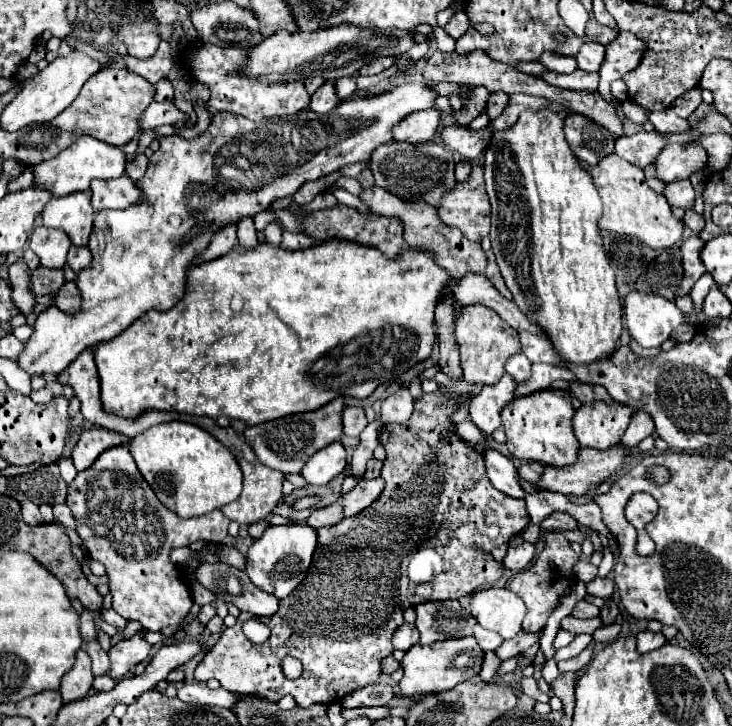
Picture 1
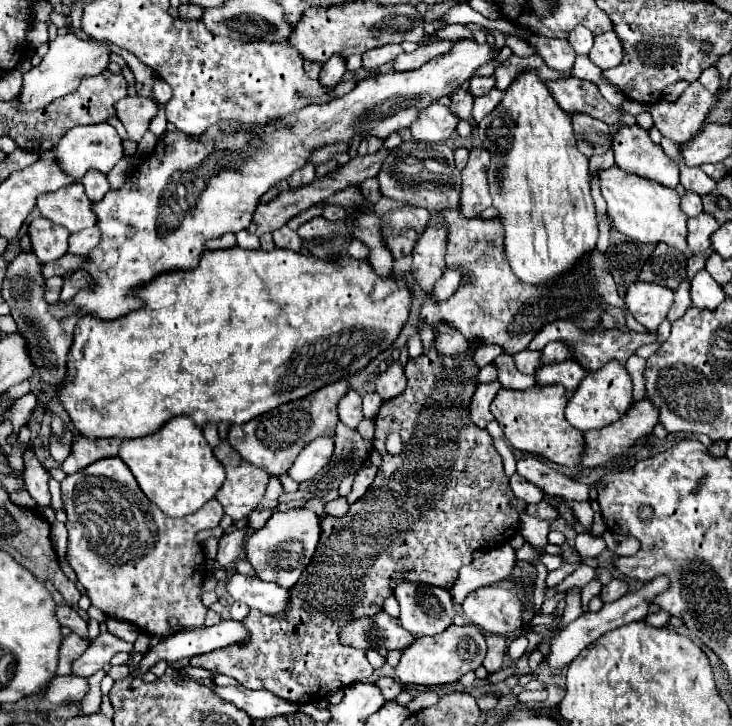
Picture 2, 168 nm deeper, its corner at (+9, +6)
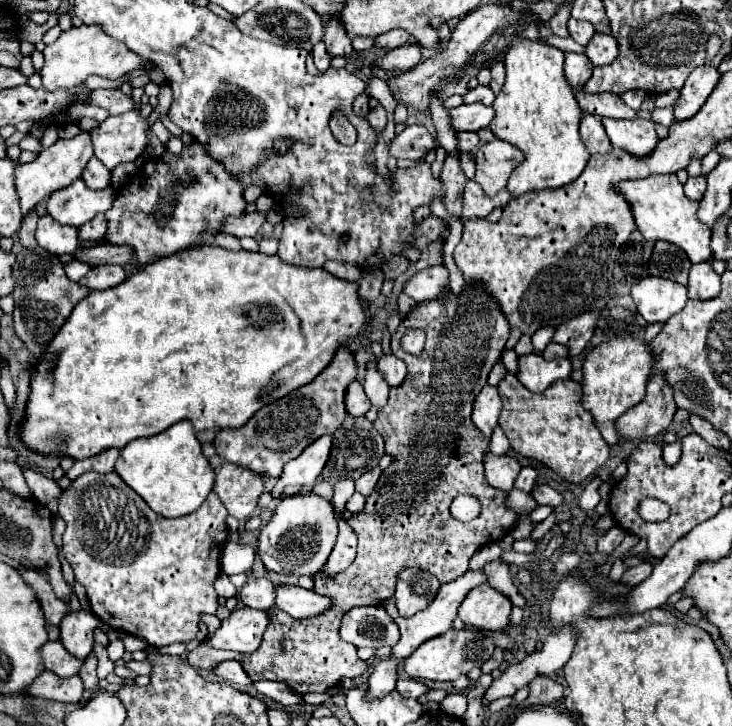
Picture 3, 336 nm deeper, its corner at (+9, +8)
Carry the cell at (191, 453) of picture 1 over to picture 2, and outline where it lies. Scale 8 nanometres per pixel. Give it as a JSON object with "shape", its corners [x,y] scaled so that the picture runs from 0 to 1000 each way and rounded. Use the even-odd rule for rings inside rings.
{"shape":[[[254,572],[232,577],[199,602],[167,607],[161,627],[186,657],[199,685],[232,712],[254,712],[270,704],[295,682],[309,660],[309,649],[279,605],[276,591]]]}

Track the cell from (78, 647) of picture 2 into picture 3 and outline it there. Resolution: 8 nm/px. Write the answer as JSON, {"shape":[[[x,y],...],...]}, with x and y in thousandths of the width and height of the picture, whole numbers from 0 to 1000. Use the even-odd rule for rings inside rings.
{"shape":[[[96,842],[90,844],[90,853],[85,853],[82,861],[82,880],[85,888],[101,902],[101,905],[117,905],[126,897],[128,880],[126,872],[137,861],[134,850],[123,842]]]}

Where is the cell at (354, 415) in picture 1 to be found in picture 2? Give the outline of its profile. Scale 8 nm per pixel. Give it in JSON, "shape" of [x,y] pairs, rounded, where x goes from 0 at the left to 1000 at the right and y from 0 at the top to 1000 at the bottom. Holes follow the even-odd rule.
{"shape":[[[475,539],[462,555],[462,572],[473,588],[486,591],[495,580],[495,547],[486,539]]]}

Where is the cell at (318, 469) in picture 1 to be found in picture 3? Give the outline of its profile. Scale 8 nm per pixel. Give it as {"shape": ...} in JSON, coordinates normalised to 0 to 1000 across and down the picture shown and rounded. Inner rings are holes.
{"shape":[[[443,599],[434,607],[429,607],[426,613],[421,613],[402,635],[396,635],[388,643],[388,652],[380,660],[380,668],[383,671],[407,668],[407,671],[415,671],[415,674],[429,671],[434,654],[440,652],[440,646],[445,640],[452,616],[454,601],[451,599]]]}

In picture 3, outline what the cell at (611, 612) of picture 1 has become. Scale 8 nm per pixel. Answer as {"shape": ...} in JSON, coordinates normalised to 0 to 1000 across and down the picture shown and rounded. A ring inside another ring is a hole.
{"shape":[[[880,773],[880,775],[869,778],[869,781],[861,781],[861,784],[850,792],[847,800],[855,803],[855,806],[872,806],[872,803],[877,803],[883,795],[888,795],[891,784],[893,784],[893,775],[891,775],[891,773]]]}

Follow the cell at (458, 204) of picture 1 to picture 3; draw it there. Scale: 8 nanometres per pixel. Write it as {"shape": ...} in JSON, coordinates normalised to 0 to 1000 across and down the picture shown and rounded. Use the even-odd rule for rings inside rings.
{"shape":[[[675,191],[672,197],[664,197],[664,200],[656,200],[653,202],[653,211],[650,211],[650,249],[658,255],[661,266],[667,271],[675,271],[694,249],[697,238],[716,222],[713,216],[713,208],[710,205],[702,205],[702,200],[691,197],[691,194],[680,194]]]}

